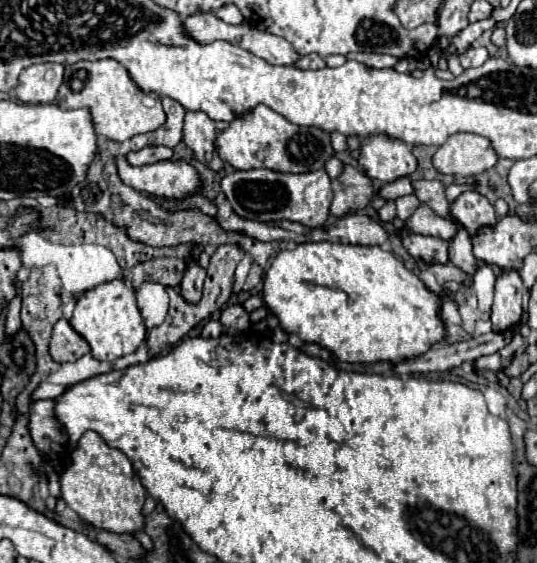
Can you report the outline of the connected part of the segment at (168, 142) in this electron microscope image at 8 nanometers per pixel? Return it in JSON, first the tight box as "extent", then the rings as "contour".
{"extent":[130,97,186,151],"contour":[[[162,97],[162,105],[166,111],[166,123],[162,127],[158,127],[156,131],[150,133],[142,133],[142,135],[134,135],[130,139],[132,151],[138,151],[146,145],[164,145],[164,147],[176,147],[182,139],[182,125],[184,125],[184,113],[186,109],[170,99],[170,97]]]}

